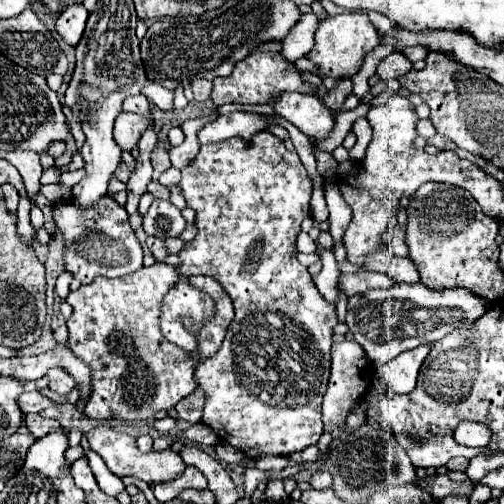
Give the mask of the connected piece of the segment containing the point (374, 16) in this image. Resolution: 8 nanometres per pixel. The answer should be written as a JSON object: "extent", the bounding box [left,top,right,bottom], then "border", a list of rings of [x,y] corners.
{"extent":[362,11,400,34],"border":[[[362,11],[366,13],[369,19],[372,21],[373,25],[378,29],[380,34],[388,34],[392,30],[398,30],[400,27],[396,24],[389,23],[387,17],[373,11]]]}

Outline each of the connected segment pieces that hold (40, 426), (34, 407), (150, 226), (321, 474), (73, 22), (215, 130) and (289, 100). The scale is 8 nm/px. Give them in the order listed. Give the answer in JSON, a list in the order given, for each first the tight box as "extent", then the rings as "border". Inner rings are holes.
[{"extent":[24,415,60,437],"border":[[[26,415],[24,423],[26,423],[28,431],[30,431],[34,437],[42,437],[42,435],[54,431],[54,427],[60,427],[58,421],[54,421],[54,419],[44,419],[44,417],[40,417],[40,415]]]},{"extent":[18,391,54,413],"border":[[[38,391],[22,393],[18,397],[18,407],[22,409],[22,413],[38,413],[44,407],[50,407],[50,405],[54,405],[54,403],[50,399],[46,399],[46,397],[42,397]]]},{"extent":[142,199,186,239],"border":[[[154,199],[148,213],[144,215],[142,227],[152,237],[168,239],[168,237],[178,237],[184,231],[186,221],[184,221],[180,209],[176,209],[170,201]]]},{"extent":[310,471,332,489],"border":[[[318,471],[318,473],[314,473],[312,479],[310,479],[310,485],[312,485],[314,489],[330,487],[330,485],[332,485],[332,473],[328,473],[328,471]]]},{"extent":[56,3,88,45],"border":[[[74,3],[70,5],[66,11],[62,11],[58,15],[56,21],[56,31],[70,43],[70,45],[78,45],[82,33],[84,33],[84,25],[88,19],[88,11],[82,3]]]},{"extent":[198,113,270,143],"border":[[[228,113],[228,115],[218,115],[214,121],[208,121],[200,131],[198,131],[198,141],[204,143],[216,143],[216,141],[226,141],[232,137],[242,137],[250,139],[256,131],[266,129],[270,123],[264,117],[256,117],[252,113]]]},{"extent":[274,95,334,141],"border":[[[282,95],[274,111],[316,141],[324,141],[334,127],[334,113],[316,95]]]}]

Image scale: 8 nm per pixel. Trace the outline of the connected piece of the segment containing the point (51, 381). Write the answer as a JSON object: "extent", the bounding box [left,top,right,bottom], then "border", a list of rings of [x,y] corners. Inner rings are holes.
{"extent":[46,369,76,393],"border":[[[50,369],[46,377],[48,377],[48,387],[56,393],[70,393],[76,387],[74,379],[62,369]]]}

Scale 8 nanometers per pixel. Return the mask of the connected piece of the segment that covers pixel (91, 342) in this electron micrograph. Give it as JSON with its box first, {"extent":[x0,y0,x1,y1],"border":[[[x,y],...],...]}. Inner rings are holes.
{"extent":[66,263,234,419],"border":[[[154,263],[152,267],[142,267],[138,273],[120,277],[120,279],[108,279],[108,277],[96,277],[90,285],[82,285],[76,291],[70,291],[68,299],[70,305],[74,307],[72,317],[66,321],[68,325],[68,341],[70,349],[76,353],[76,357],[84,359],[92,367],[92,395],[90,401],[84,409],[84,415],[90,419],[150,419],[158,411],[170,411],[178,401],[194,393],[198,387],[194,381],[194,369],[198,367],[200,361],[212,357],[226,335],[226,329],[230,321],[234,319],[234,309],[230,297],[224,293],[220,283],[212,277],[188,277],[188,281],[210,293],[210,297],[216,301],[216,317],[203,323],[201,327],[195,325],[188,318],[184,318],[182,323],[187,329],[196,335],[198,339],[198,351],[186,353],[178,345],[170,343],[162,331],[160,331],[160,307],[162,299],[168,293],[170,287],[178,283],[180,275],[172,265],[166,263]]]}

